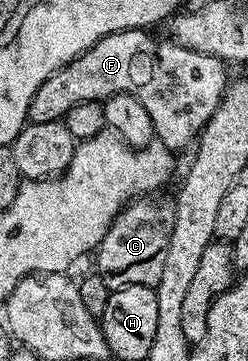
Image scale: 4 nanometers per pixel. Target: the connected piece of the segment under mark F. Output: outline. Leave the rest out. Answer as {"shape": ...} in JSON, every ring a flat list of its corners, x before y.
{"shape":[[129,28,116,34,108,34,100,38,96,46,84,50,84,54,68,62,68,66,56,70,56,74,52,74,52,78,48,78,48,82,44,82,44,86,40,86,40,90,36,90,36,95,32,97,29,123,65,121,72,106,93,100,105,102,110,96,123,92,132,94,138,99,140,106,148,110,148,118,152,118,157,143,171,150,186,148,189,144,191,147,228,91,227,65,214,56,206,56,203,52,185,48,169,38,161,40,152,33,153,31,145,28]]}

